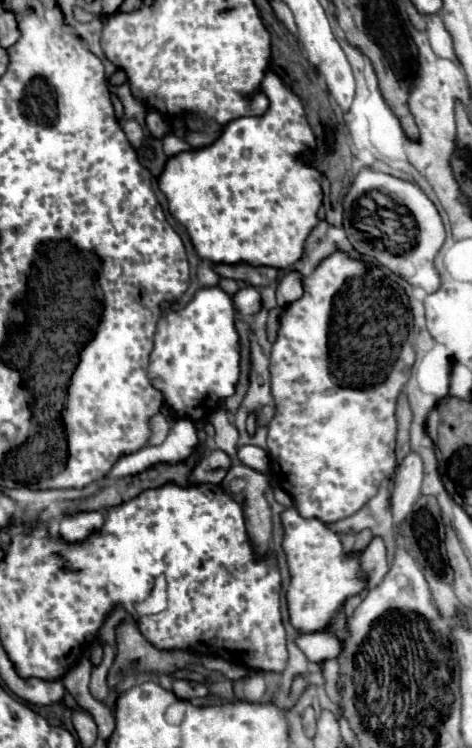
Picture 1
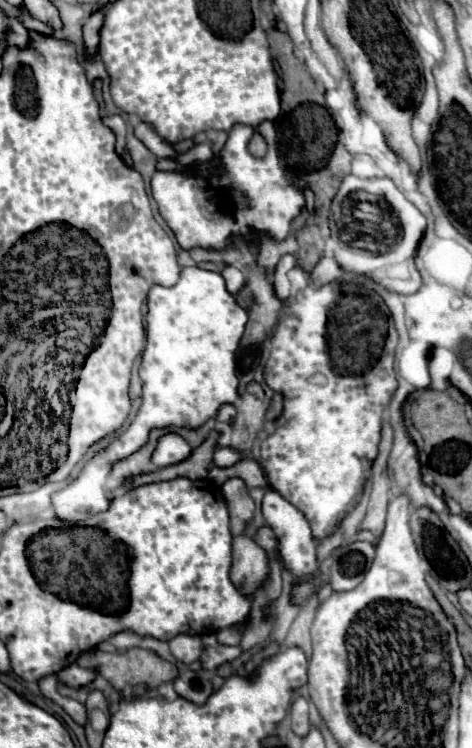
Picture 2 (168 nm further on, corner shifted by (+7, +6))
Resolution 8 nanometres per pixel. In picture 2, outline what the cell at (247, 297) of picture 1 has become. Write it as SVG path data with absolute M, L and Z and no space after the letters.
M224 266L220 274L224 276L224 280L226 280L226 288L228 288L228 292L232 292L232 294L236 294L236 292L246 284L244 272L238 270L236 266Z

